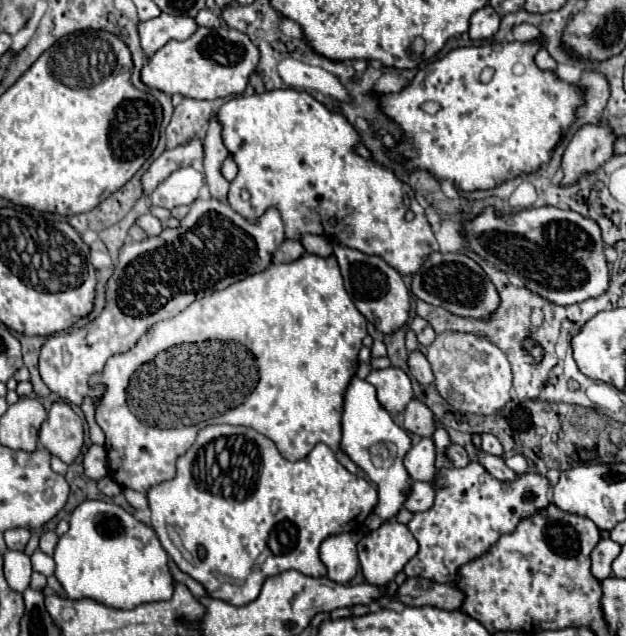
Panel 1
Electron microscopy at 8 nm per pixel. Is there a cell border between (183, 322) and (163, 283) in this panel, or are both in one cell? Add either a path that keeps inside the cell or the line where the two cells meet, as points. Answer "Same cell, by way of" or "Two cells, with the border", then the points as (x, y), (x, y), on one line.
Two cells, with the border (145, 334), (153, 324), (162, 319), (177, 316), (179, 312), (185, 310), (195, 300), (200, 300), (213, 293)

